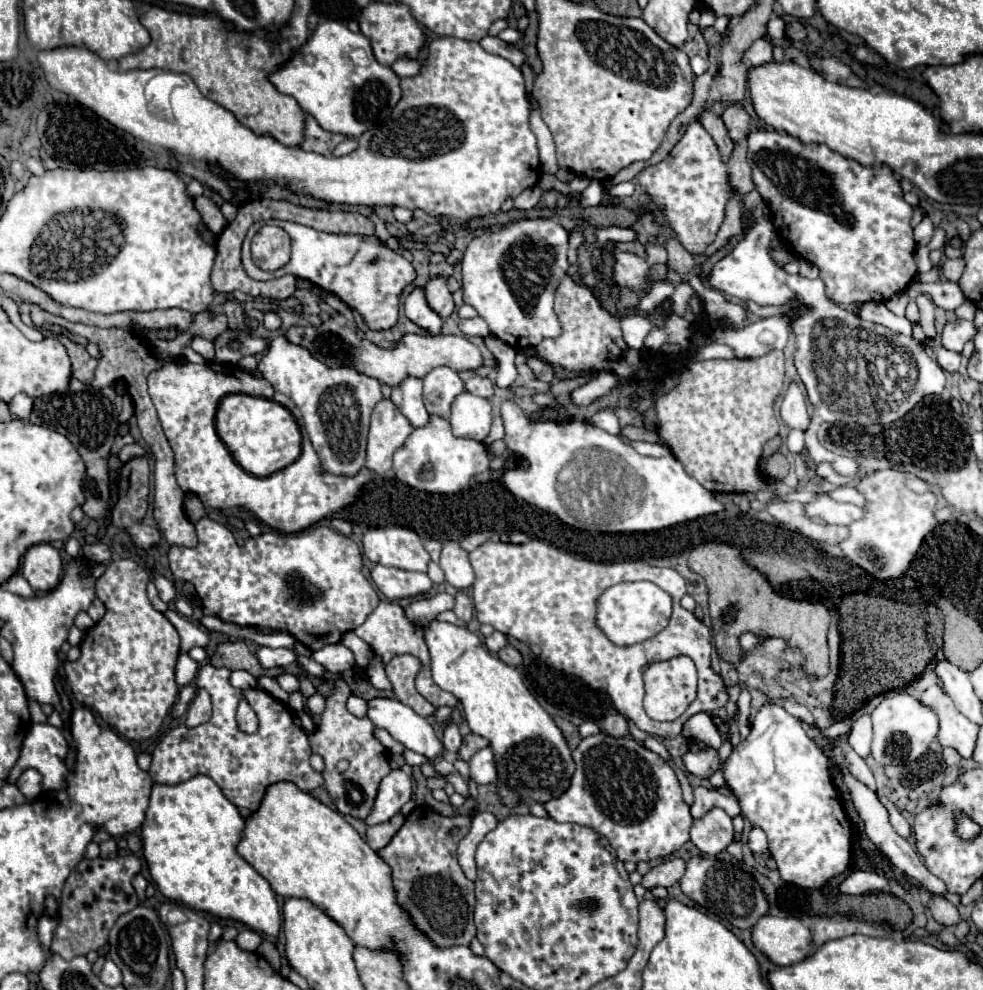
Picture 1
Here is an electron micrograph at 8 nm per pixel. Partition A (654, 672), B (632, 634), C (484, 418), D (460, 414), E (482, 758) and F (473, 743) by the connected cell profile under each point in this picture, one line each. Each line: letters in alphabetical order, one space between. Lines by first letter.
A
B
C D
E
F

